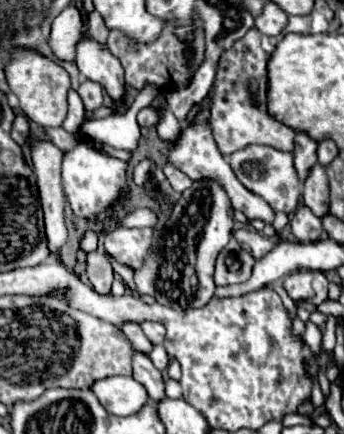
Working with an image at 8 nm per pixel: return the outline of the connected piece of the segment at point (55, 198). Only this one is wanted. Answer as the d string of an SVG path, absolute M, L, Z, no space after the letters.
M48 141L32 143L32 163L38 179L38 189L40 189L40 203L44 209L48 249L52 253L56 253L66 243L68 237L68 229L64 221L66 197L60 183L62 157L64 153Z

